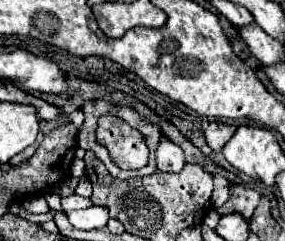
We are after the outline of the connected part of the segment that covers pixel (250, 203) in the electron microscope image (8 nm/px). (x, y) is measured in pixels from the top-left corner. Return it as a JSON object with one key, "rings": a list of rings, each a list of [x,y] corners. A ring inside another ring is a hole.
{"rings":[[[233,186],[231,198],[217,212],[221,216],[237,212],[249,222],[253,212],[255,212],[255,208],[259,206],[259,200],[261,200],[261,194],[257,190],[251,190],[251,188],[245,188],[245,186]]]}

